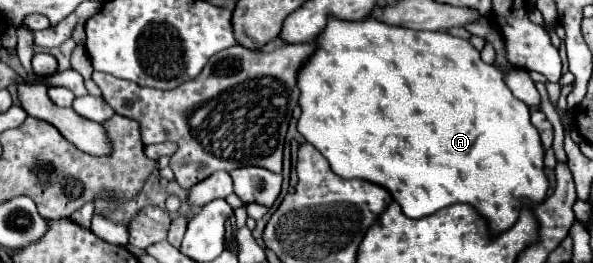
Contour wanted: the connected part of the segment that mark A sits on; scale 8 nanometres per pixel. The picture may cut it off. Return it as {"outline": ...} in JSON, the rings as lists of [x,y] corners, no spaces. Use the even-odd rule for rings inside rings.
{"outline":[[[329,18],[327,28],[323,34],[315,40],[317,50],[307,60],[307,66],[303,72],[299,72],[299,104],[301,104],[301,118],[297,122],[297,130],[305,136],[309,144],[313,144],[329,162],[331,170],[341,178],[361,178],[373,184],[383,186],[391,192],[391,198],[401,206],[403,214],[407,218],[423,218],[431,216],[437,210],[449,206],[449,204],[469,204],[485,218],[489,226],[489,234],[497,236],[503,230],[511,228],[519,216],[519,210],[523,208],[523,200],[529,202],[531,208],[541,204],[549,190],[549,180],[545,174],[543,164],[543,144],[539,138],[537,128],[529,120],[529,106],[521,100],[517,100],[507,84],[503,82],[503,74],[491,66],[485,64],[479,56],[479,52],[463,38],[455,38],[447,32],[419,32],[419,30],[399,30],[399,26],[383,26],[383,22],[375,22],[375,18],[367,18],[361,22],[343,22],[337,18]]]}

